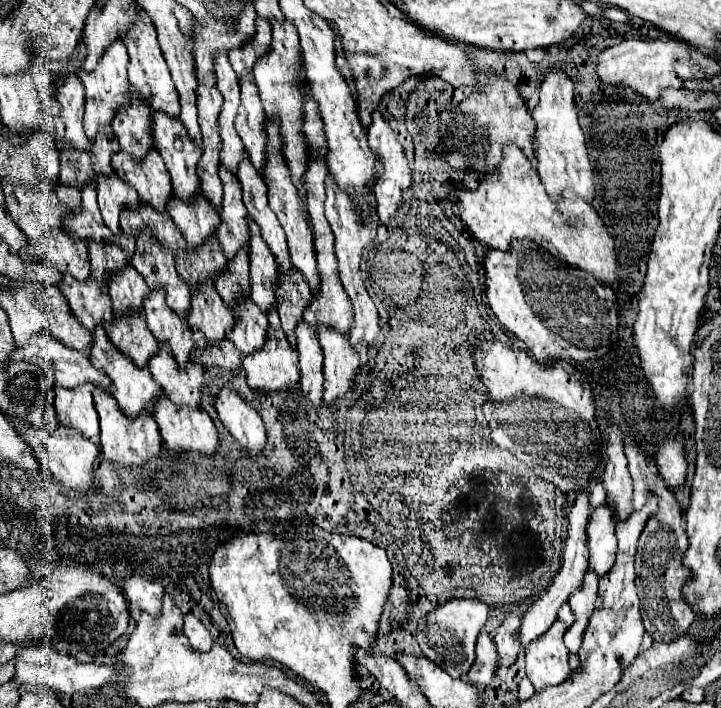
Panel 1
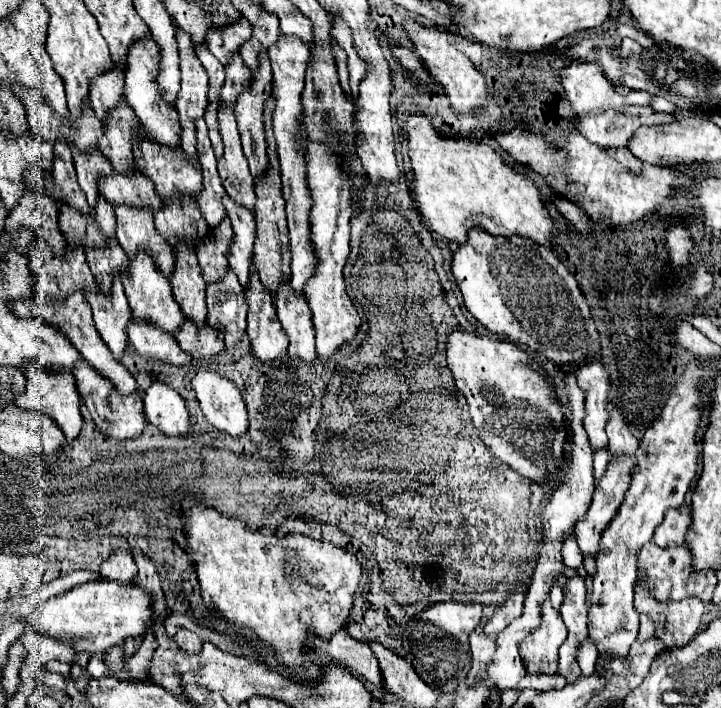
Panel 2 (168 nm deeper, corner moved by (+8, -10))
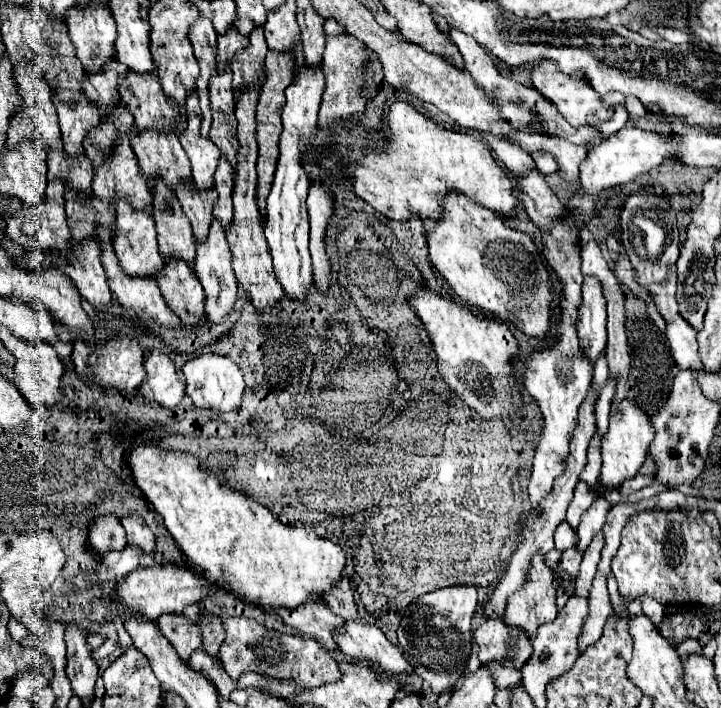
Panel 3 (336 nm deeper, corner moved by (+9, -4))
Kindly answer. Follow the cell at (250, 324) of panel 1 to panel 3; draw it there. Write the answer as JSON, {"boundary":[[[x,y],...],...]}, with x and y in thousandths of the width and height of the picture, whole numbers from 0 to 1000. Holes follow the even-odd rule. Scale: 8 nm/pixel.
{"boundary":[[[301,308],[293,314],[293,325],[287,333],[287,342],[273,342],[273,367],[270,367],[270,387],[284,410],[284,432],[287,432],[287,449],[293,455],[315,452],[323,441],[323,432],[329,427],[329,395],[320,381],[320,350],[315,347],[312,328]]]}

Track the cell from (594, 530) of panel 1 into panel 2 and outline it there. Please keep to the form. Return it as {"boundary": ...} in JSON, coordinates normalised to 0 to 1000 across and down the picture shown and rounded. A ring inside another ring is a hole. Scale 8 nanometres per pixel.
{"boundary":[[[849,644],[843,658],[840,658],[840,667],[835,669],[832,678],[827,678],[827,686],[824,686],[824,698],[821,698],[821,709],[816,715],[816,723],[799,737],[799,763],[804,768],[804,777],[810,782],[827,782],[827,774],[832,768],[832,757],[838,751],[838,746],[846,740],[849,729],[854,729],[854,718],[863,712],[865,706],[865,698],[871,692],[871,684],[874,684],[874,667],[879,661],[879,653],[874,647],[854,647]]]}

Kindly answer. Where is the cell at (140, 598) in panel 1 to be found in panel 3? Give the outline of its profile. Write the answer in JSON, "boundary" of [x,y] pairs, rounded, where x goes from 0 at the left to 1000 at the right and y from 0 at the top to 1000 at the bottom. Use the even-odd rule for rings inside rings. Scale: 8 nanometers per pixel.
{"boundary":[[[140,729],[126,740],[123,766],[126,766],[126,771],[132,771],[132,777],[137,777],[137,782],[143,782],[143,780],[154,780],[154,777],[171,777],[171,771],[176,768],[176,760],[173,760],[173,749],[162,732]]]}

